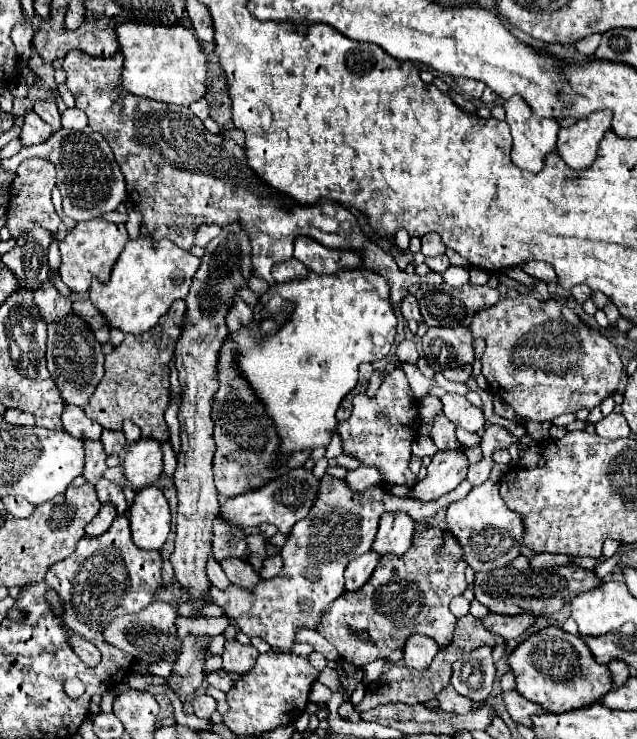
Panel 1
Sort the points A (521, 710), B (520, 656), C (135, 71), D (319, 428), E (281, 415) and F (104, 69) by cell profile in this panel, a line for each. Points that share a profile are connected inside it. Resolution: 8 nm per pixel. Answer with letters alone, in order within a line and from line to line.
A
B
C
D E
F

